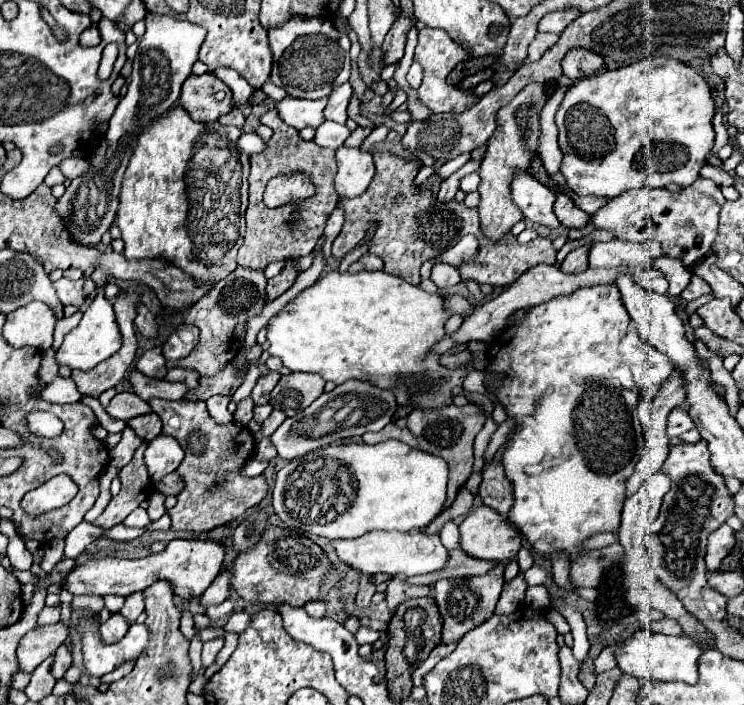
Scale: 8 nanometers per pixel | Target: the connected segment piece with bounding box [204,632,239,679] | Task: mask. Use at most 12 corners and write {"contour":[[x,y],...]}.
{"contour":[[225,632],[224,647],[204,676],[210,679],[228,661],[238,645],[239,635]]}

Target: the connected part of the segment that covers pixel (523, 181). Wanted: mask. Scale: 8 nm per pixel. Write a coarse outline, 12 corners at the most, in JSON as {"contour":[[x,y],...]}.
{"contour":[[516,175],[512,199],[528,221],[560,227],[556,195],[534,177]]}

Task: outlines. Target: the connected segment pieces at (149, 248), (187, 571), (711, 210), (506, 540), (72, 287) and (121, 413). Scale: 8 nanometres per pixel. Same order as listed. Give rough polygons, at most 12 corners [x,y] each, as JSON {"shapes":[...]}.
{"shapes":[[[178,105],[124,173],[126,259],[198,285],[244,241],[238,127]],[[172,539],[142,559],[78,565],[74,595],[128,597],[158,579],[200,597],[220,573],[226,547]],[[710,179],[630,189],[592,217],[628,243],[658,241],[692,265],[724,205]],[[482,505],[460,523],[460,547],[478,559],[518,555],[522,535]],[[84,275],[78,281],[60,279],[54,283],[62,305],[82,307]],[[128,391],[116,393],[108,415],[128,421],[152,407]]]}

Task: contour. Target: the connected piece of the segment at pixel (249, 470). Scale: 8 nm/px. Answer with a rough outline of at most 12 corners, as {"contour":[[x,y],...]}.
{"contour":[[250,459],[241,474],[255,477],[263,473],[267,461]]}

